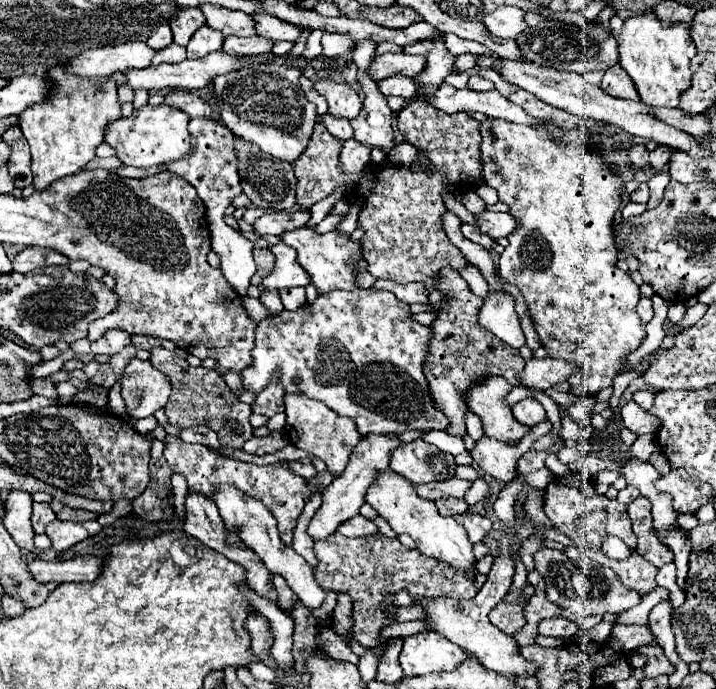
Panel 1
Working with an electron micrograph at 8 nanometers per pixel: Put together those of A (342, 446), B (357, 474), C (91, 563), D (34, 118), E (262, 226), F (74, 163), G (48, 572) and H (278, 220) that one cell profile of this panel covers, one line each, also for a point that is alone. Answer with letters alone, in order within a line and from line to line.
A
B
C G
D F
E H

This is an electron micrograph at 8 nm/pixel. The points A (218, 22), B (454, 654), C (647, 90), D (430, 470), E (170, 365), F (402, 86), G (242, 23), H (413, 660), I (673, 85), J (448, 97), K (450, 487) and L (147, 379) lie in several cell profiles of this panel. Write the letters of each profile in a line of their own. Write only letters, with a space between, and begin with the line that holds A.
A G
B H
C I
D
E
F
J
K
L

